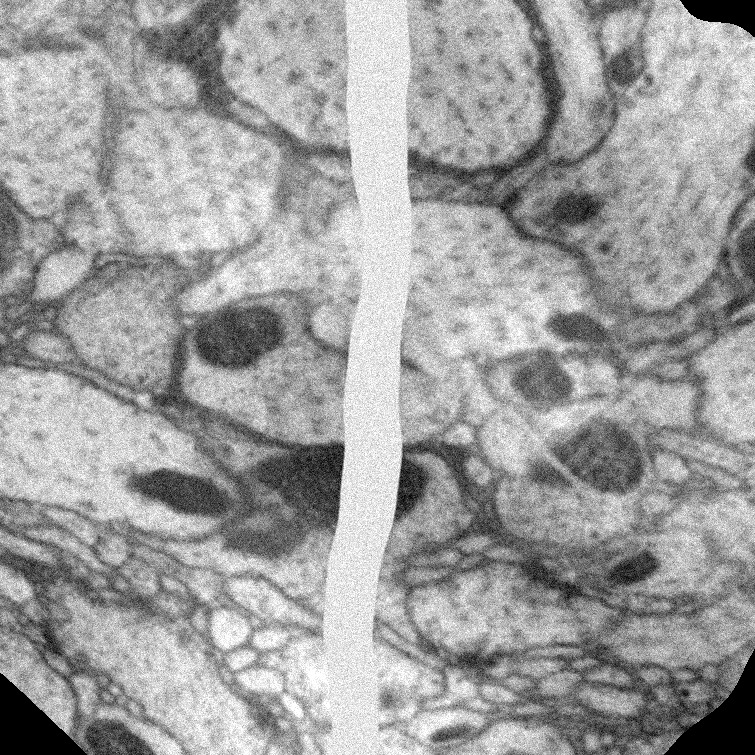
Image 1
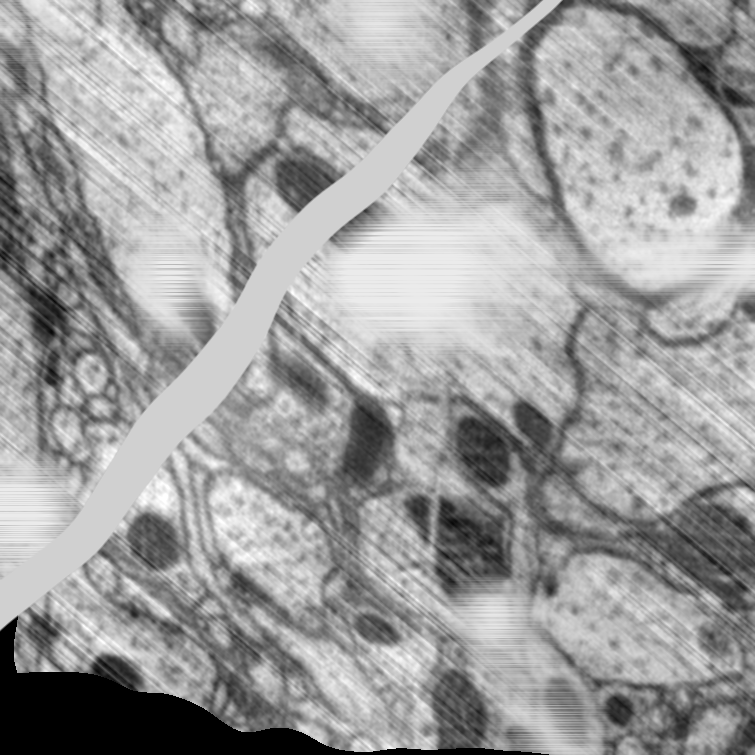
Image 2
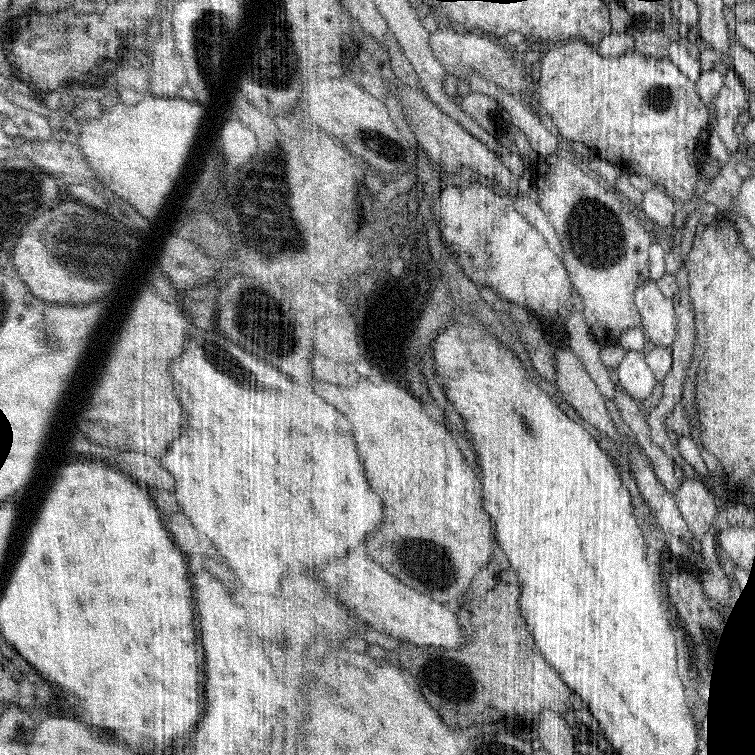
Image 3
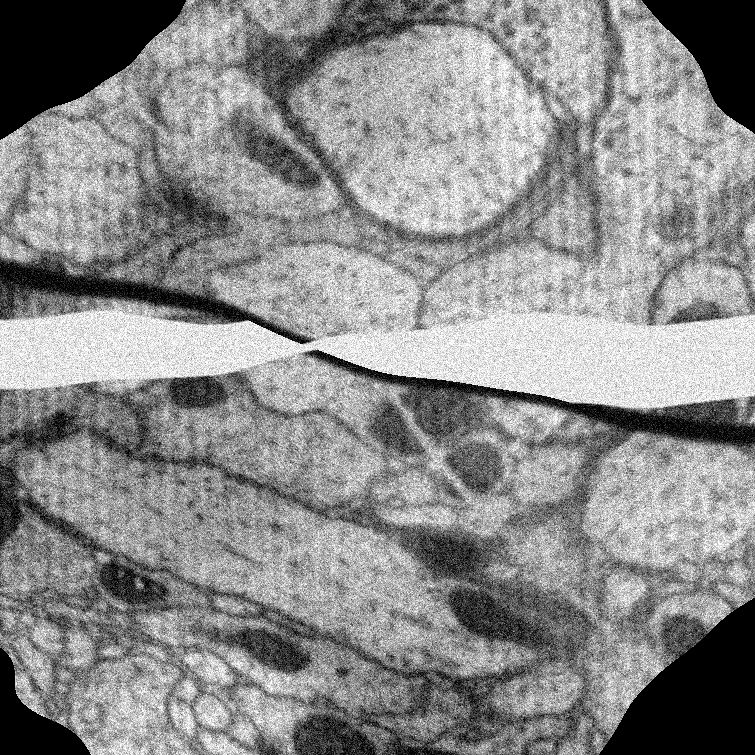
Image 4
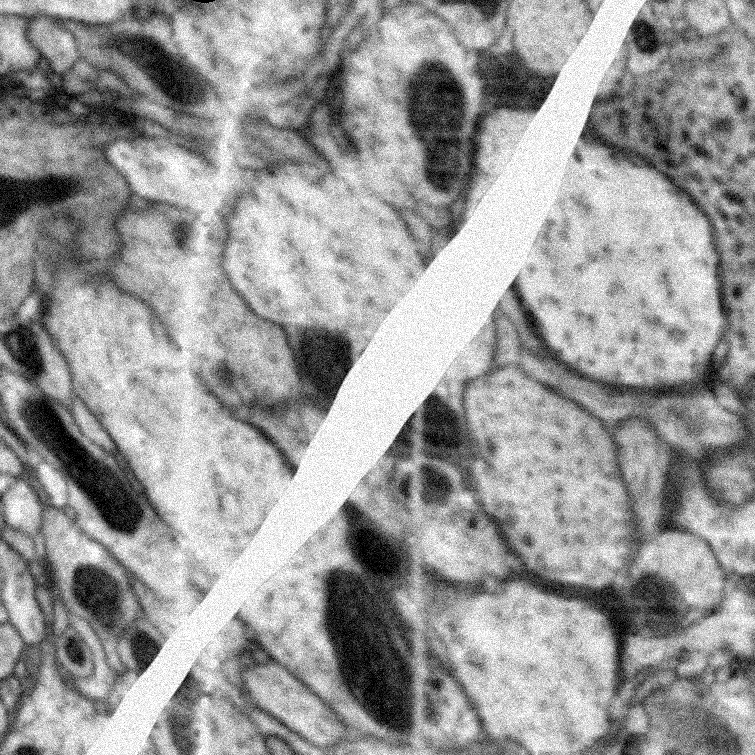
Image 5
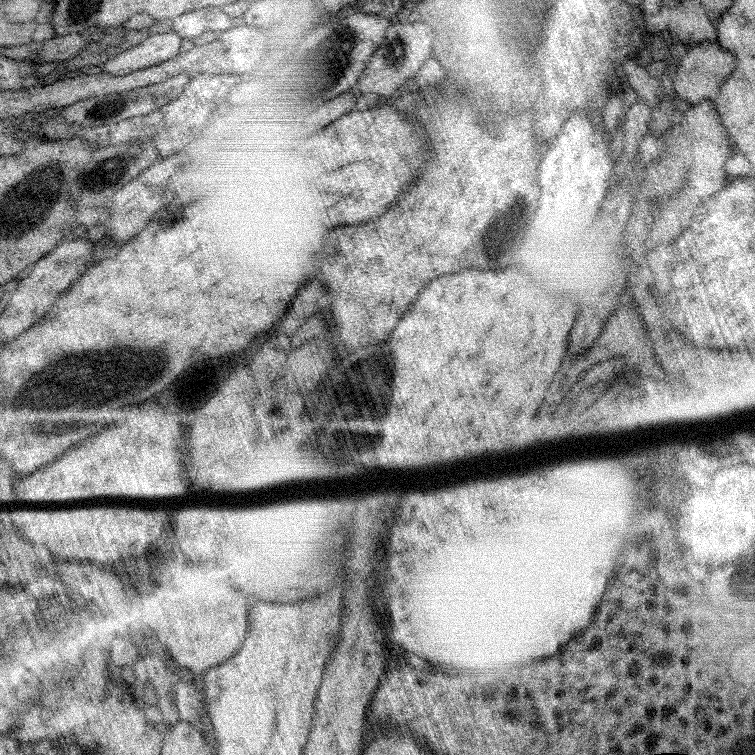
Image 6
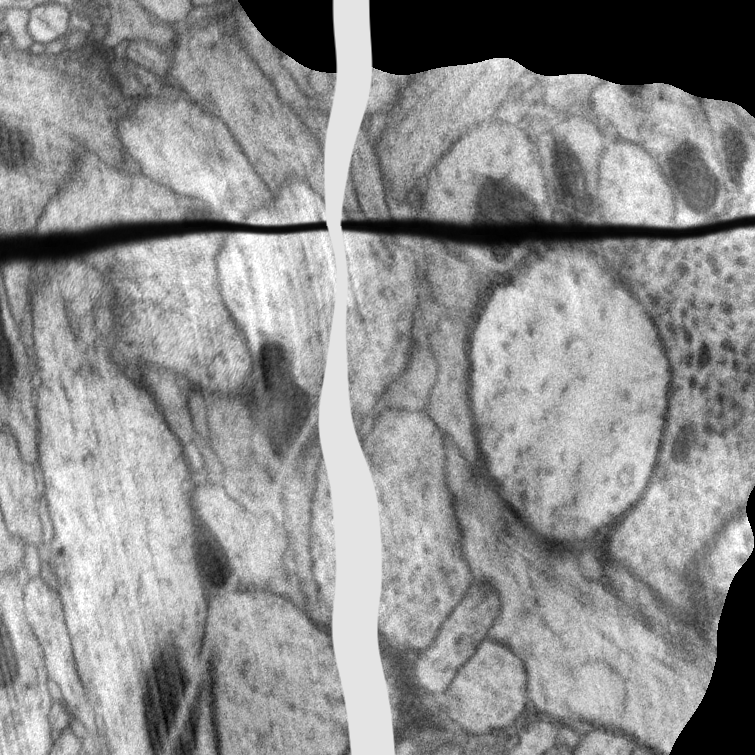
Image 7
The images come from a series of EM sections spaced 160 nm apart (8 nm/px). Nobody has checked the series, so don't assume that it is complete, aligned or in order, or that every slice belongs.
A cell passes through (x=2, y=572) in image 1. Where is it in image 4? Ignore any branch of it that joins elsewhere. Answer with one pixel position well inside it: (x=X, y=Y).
(x=46, y=634)

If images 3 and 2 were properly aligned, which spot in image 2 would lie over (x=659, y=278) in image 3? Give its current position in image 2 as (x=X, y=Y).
(x=66, y=468)

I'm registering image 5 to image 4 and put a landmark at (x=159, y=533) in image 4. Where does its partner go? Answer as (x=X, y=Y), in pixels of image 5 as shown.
(x=90, y=343)

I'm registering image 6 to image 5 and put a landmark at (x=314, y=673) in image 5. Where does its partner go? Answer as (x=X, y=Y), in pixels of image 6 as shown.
(x=72, y=323)

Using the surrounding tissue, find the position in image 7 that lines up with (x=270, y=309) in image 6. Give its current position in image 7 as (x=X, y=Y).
(x=175, y=460)

